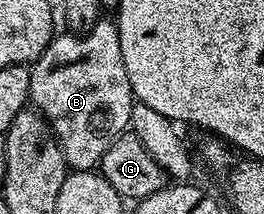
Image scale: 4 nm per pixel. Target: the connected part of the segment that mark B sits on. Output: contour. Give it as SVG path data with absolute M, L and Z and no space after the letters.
M103 17L87 35L55 34L37 61L30 67L30 103L49 123L54 136L62 146L66 166L70 171L92 171L101 164L108 145L116 137L127 134L130 118L134 115L136 100L124 69L124 53L120 53L118 25L113 18Z

